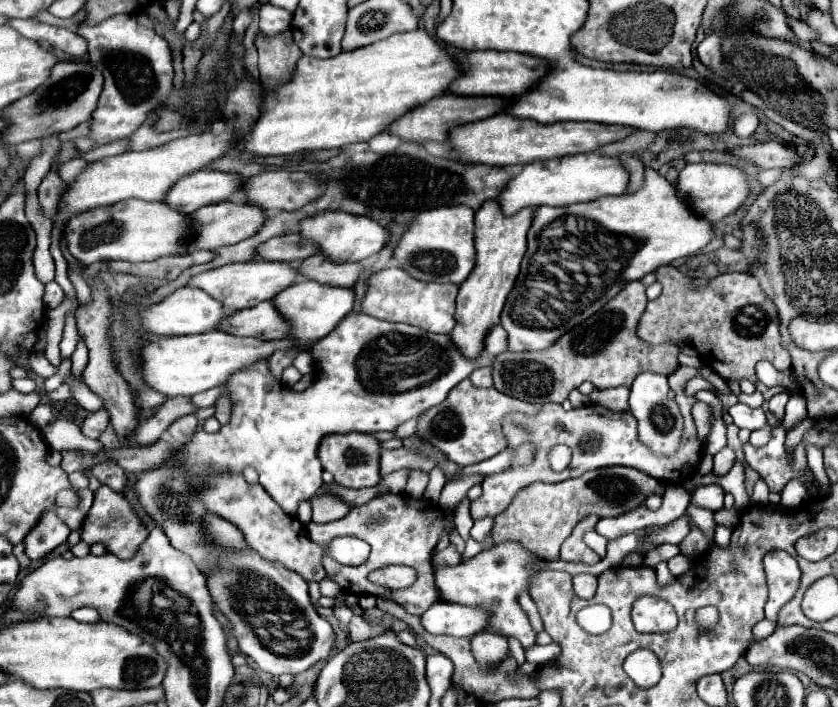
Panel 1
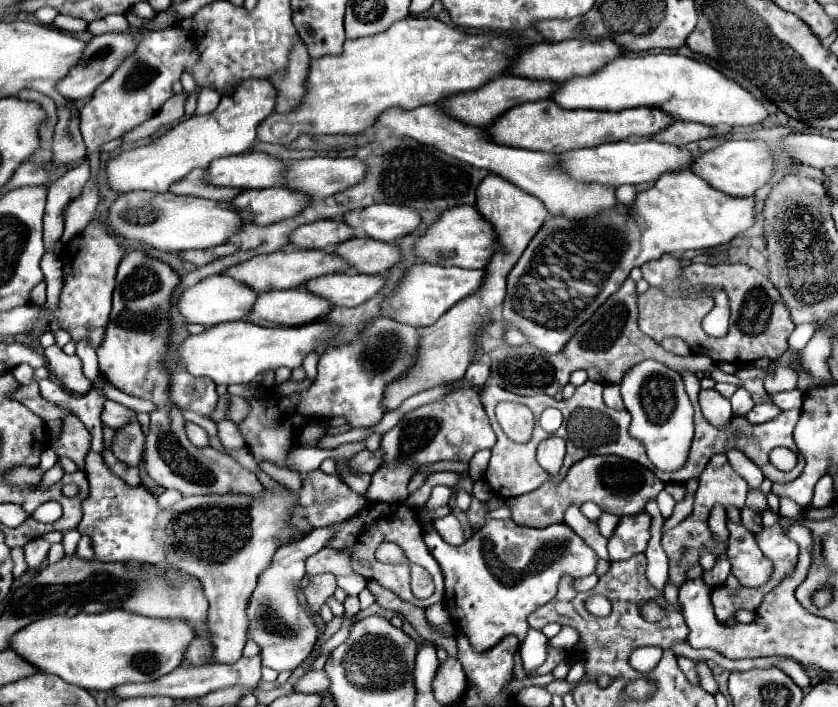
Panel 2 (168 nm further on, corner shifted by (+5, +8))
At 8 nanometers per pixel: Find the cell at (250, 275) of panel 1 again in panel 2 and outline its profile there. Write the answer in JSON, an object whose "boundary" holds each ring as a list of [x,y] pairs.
{"boundary":[[[291,249],[291,251],[275,251],[269,255],[257,255],[249,261],[243,261],[239,265],[227,267],[223,275],[247,285],[255,293],[263,291],[275,291],[275,289],[297,289],[309,279],[327,275],[327,273],[347,273],[347,263],[339,257],[333,257],[323,251],[301,251],[301,249]]]}

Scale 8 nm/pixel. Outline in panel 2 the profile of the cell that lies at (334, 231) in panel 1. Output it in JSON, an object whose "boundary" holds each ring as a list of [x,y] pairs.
{"boundary":[[[371,205],[367,209],[355,209],[341,217],[357,237],[371,237],[375,241],[395,241],[417,229],[421,217],[415,209],[403,205]]]}

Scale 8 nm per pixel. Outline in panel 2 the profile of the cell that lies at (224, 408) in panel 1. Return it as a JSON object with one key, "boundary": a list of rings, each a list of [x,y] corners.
{"boundary":[[[229,395],[229,403],[227,403],[227,419],[231,419],[233,423],[239,423],[245,419],[245,415],[249,413],[249,405],[243,397],[237,395]]]}

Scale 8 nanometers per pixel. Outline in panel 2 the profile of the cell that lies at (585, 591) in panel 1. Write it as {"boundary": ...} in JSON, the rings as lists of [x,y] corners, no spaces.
{"boundary":[[[591,573],[591,575],[587,575],[587,577],[581,577],[581,579],[575,579],[573,581],[573,587],[577,589],[577,591],[589,591],[589,589],[593,589],[595,587],[595,583],[597,583],[597,573]]]}

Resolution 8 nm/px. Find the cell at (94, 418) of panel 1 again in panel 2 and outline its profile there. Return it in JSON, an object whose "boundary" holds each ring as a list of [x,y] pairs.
{"boundary":[[[107,399],[105,405],[103,405],[103,411],[101,411],[101,421],[103,421],[103,425],[107,425],[107,427],[111,427],[111,429],[119,429],[119,427],[123,427],[123,425],[129,421],[129,417],[133,417],[133,415],[135,415],[135,411],[131,411],[131,409],[127,409],[127,407],[123,407],[123,405]]]}

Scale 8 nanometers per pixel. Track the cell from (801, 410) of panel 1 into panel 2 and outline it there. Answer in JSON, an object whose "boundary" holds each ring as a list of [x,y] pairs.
{"boundary":[[[799,389],[793,391],[785,391],[785,393],[777,393],[771,397],[771,401],[779,407],[779,409],[793,409],[793,407],[801,407],[803,403],[803,393]]]}

